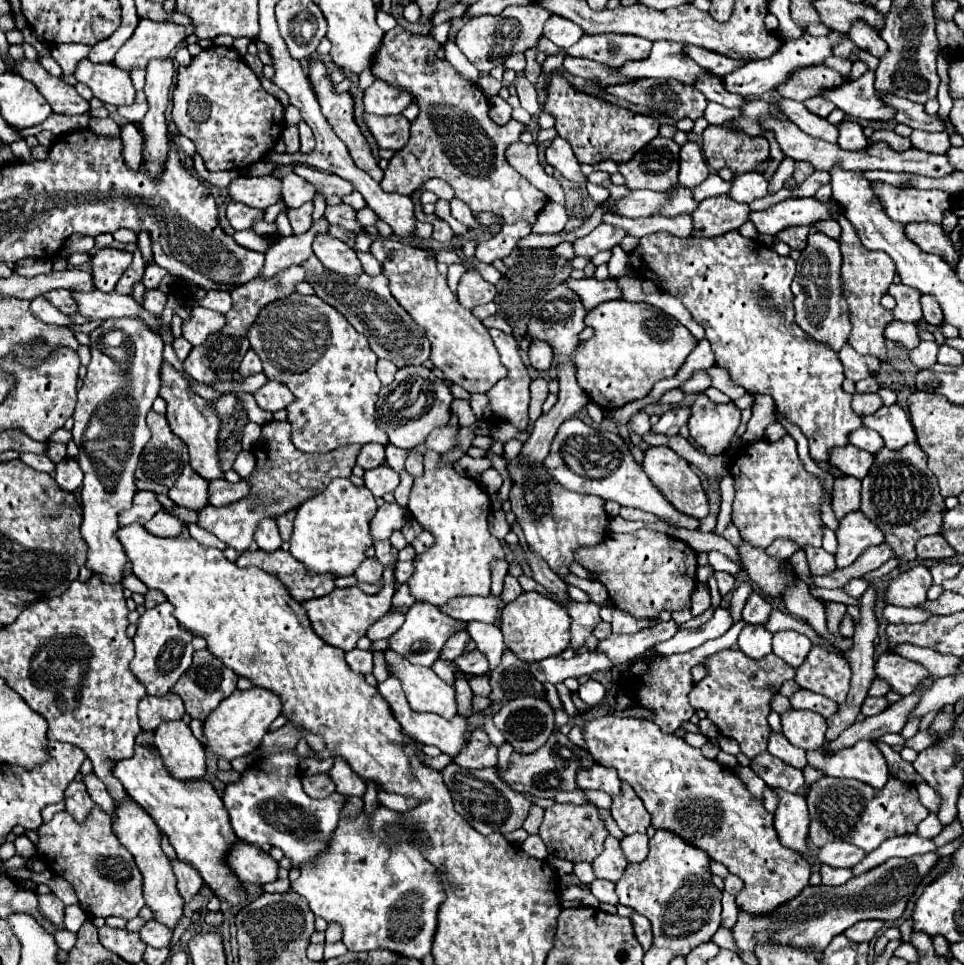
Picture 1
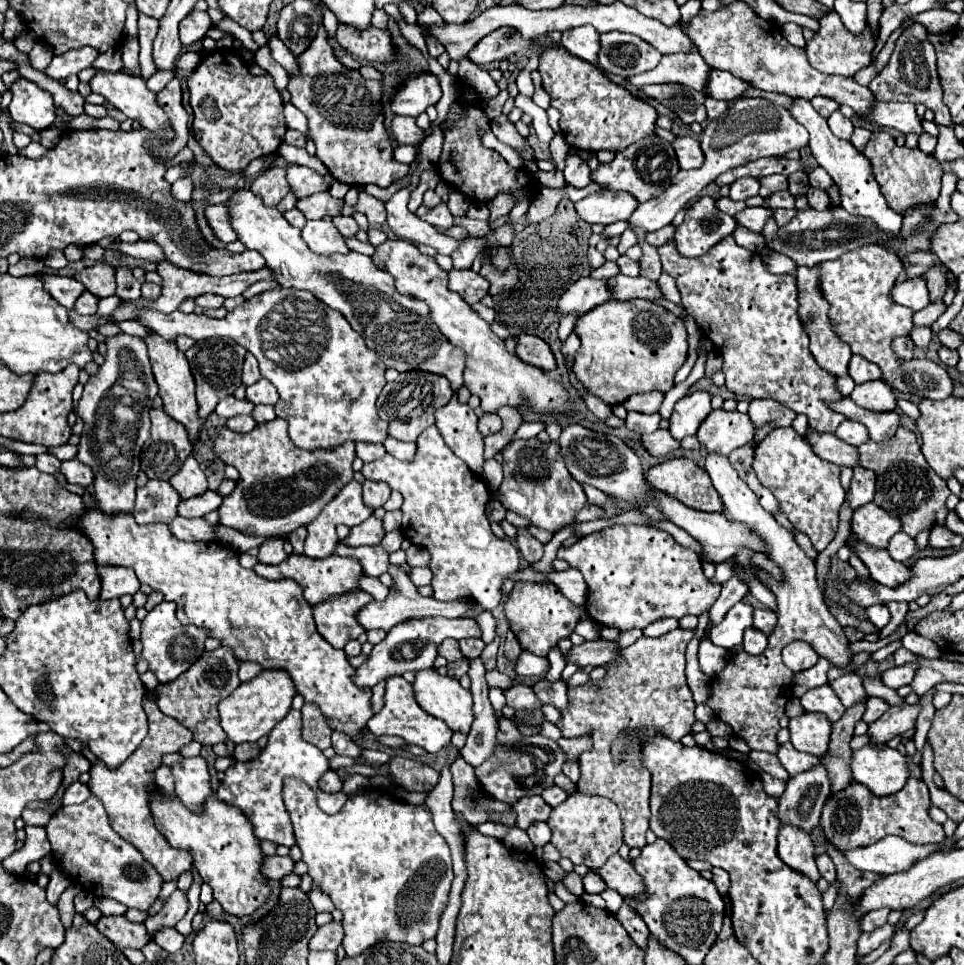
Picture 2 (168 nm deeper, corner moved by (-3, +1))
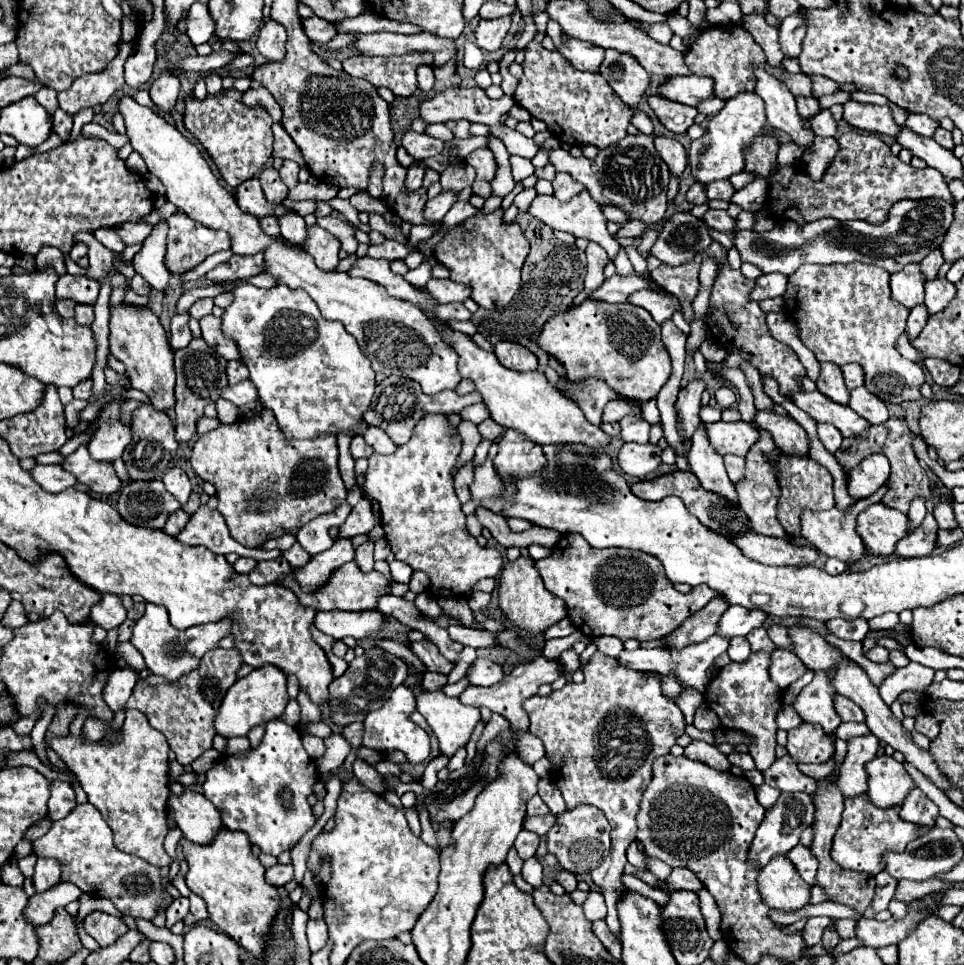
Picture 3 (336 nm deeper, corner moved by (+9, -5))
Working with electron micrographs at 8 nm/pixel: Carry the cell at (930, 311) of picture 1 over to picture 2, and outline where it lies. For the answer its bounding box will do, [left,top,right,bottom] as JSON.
[926,264,948,300]

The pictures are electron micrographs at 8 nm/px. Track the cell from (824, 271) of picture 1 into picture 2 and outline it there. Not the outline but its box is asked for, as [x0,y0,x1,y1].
[796,266,852,378]

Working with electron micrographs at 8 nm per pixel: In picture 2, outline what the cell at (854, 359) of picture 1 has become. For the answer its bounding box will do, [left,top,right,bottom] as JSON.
[850,356,880,384]

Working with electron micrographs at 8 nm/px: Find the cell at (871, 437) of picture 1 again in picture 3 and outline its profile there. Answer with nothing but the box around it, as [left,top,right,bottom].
[818,424,842,452]

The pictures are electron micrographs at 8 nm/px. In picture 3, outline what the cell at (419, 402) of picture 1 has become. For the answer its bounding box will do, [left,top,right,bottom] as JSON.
[364,376,480,446]

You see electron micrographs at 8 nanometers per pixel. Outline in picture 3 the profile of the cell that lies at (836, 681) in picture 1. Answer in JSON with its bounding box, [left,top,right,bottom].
[834,694,864,722]

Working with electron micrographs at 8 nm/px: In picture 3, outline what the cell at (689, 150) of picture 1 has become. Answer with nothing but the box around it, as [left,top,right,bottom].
[654,136,688,178]

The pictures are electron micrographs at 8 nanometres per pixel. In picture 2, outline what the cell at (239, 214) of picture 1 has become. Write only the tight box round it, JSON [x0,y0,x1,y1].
[204,204,236,244]

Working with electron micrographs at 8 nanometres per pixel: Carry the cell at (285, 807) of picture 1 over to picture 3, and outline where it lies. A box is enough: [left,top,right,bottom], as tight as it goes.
[202,718,318,856]

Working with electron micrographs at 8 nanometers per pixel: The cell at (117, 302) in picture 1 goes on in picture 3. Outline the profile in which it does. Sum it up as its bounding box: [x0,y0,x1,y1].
[222,282,376,442]

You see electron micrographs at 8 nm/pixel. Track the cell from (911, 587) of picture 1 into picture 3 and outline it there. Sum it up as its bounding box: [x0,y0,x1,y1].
[802,494,882,566]

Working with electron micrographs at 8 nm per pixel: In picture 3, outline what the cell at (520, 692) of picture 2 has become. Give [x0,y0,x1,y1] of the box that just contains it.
[524,652,686,934]

